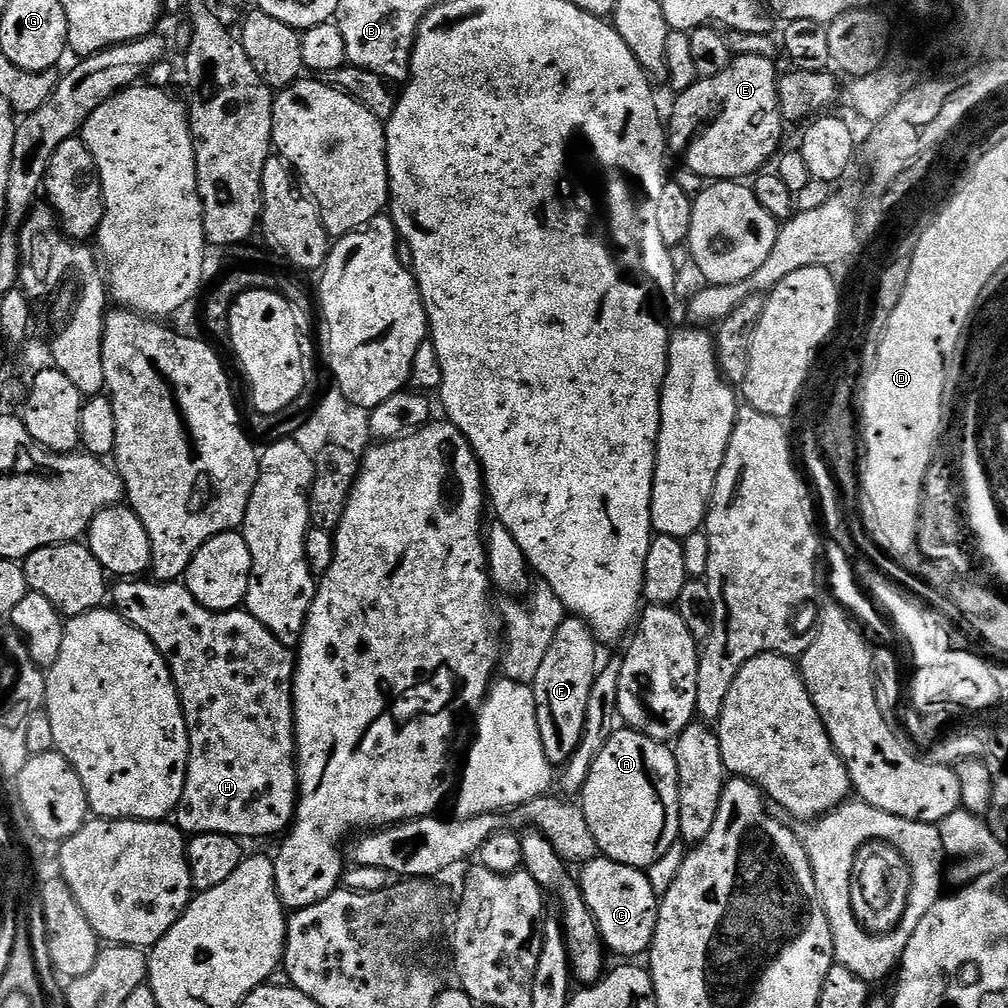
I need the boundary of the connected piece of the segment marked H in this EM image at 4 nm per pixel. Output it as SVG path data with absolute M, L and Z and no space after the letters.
M124 578L115 585L114 600L116 596L115 611L125 616L134 627L140 628L154 642L156 649L164 655L164 661L172 672L172 680L180 695L180 705L186 718L188 727L188 741L190 754L188 755L188 777L182 790L182 798L178 802L174 813L174 823L181 832L195 834L197 832L213 832L226 834L237 838L244 836L272 836L275 832L283 833L291 825L296 812L296 724L292 717L292 677L296 675L296 658L289 645L278 642L258 618L254 618L246 610L235 612L212 612L202 606L180 582L157 582L152 578Z

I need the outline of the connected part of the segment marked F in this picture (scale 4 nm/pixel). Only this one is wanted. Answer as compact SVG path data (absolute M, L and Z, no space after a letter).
M575 614L569 615L558 626L542 666L531 682L542 750L546 750L546 758L553 766L562 766L580 745L586 722L586 702L590 702L590 690L598 671L596 648L598 641L588 623Z

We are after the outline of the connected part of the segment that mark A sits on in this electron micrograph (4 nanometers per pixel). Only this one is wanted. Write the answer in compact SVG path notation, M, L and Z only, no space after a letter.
M627 726L621 729L621 732L613 731L605 739L602 750L590 766L584 789L578 794L578 803L586 816L586 826L594 836L601 857L631 868L648 870L656 860L656 851L664 840L664 831L668 824L670 828L670 821L676 815L679 776L675 754L667 743L650 738L645 732L635 732Z

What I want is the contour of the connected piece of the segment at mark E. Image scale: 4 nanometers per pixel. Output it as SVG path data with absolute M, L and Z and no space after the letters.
M742 55L742 56L735 56L733 57L731 63L728 64L726 70L724 70L722 73L720 74L716 74L714 75L713 78L704 78L701 77L700 79L697 79L696 83L694 84L694 86L690 86L687 88L687 90L685 90L682 93L679 93L674 99L675 102L672 106L672 110L670 112L670 118L668 117L667 122L666 122L666 135L668 138L668 142L669 142L669 149L675 153L675 152L680 152L682 154L684 154L684 158L686 160L686 164L687 166L698 176L702 177L702 178L706 178L705 181L708 182L715 182L719 179L735 179L735 180L742 180L754 175L757 175L765 166L763 166L767 161L768 163L775 157L775 154L779 151L779 142L780 142L780 138L781 138L781 134L783 132L784 129L784 119L783 116L780 112L780 103L778 102L778 98L777 98L777 86L779 84L779 73L778 71L776 72L776 63L771 57L769 56L762 56L762 55Z

